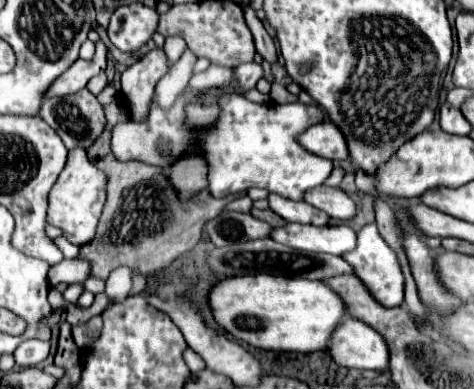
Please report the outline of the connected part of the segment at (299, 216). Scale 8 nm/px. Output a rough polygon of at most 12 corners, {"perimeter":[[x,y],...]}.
{"perimeter":[[270,195],[270,209],[290,223],[328,225],[330,217],[308,205]]}

